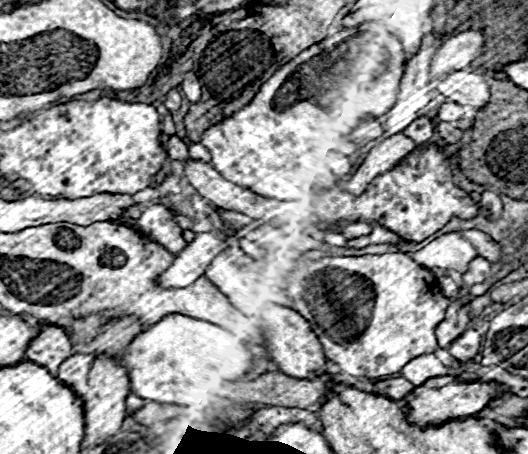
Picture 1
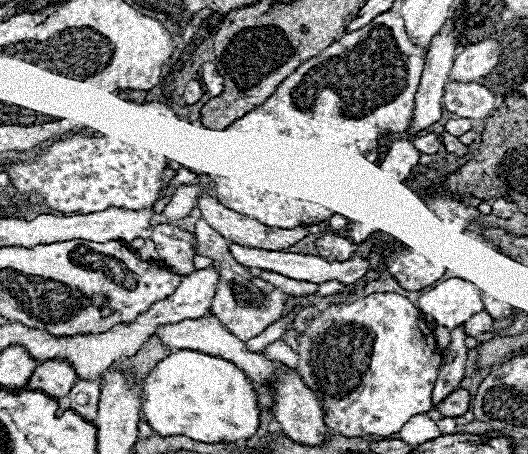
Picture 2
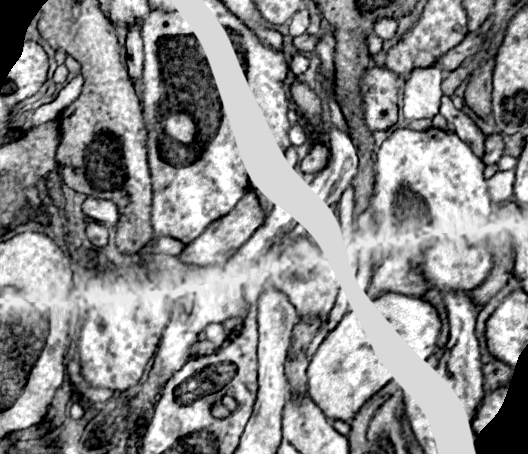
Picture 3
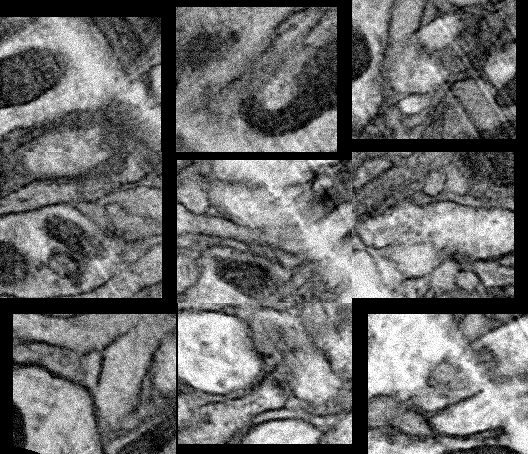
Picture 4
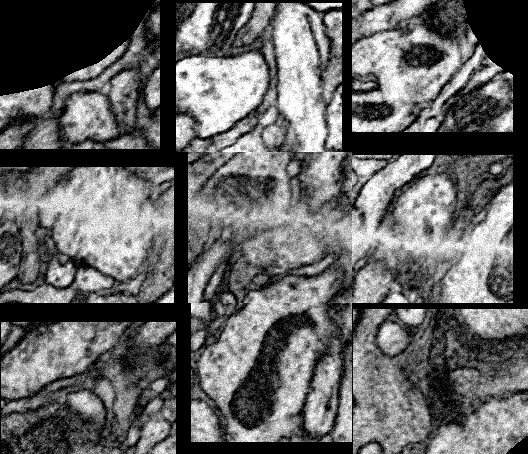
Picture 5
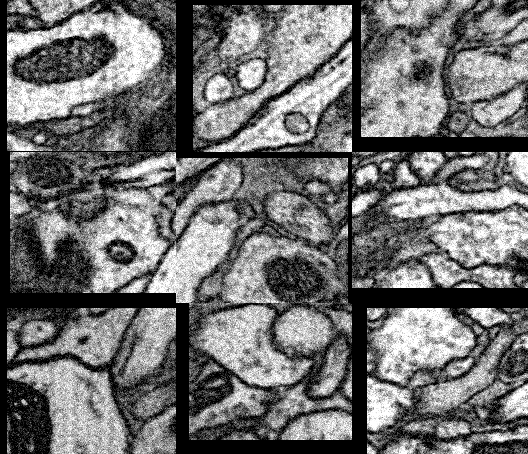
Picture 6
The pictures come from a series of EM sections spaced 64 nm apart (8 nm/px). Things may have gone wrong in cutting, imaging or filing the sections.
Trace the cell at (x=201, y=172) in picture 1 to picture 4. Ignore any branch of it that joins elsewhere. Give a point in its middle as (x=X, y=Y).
(x=239, y=204)

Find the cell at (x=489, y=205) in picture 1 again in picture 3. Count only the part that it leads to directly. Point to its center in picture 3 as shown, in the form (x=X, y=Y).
(x=386, y=27)

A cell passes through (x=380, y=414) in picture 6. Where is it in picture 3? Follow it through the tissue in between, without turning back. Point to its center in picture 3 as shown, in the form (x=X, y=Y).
(x=455, y=264)

